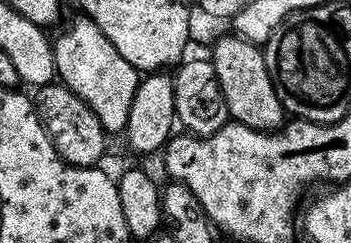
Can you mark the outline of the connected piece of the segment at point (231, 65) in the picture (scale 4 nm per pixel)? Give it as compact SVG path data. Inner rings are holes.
M237 34L229 35L222 36L215 42L212 54L216 78L227 104L229 119L261 132L281 128L284 123L284 109L272 86L263 49L259 45L243 40Z

